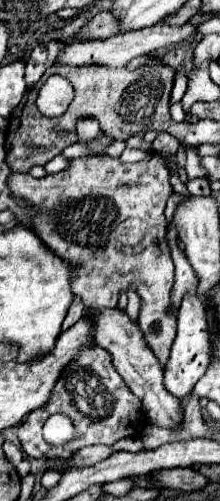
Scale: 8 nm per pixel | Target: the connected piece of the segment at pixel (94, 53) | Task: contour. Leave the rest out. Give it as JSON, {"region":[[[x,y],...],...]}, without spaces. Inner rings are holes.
{"region":[[[187,23],[187,25],[155,25],[147,29],[139,29],[133,33],[119,33],[109,39],[99,39],[99,41],[71,41],[67,43],[67,49],[59,53],[57,65],[73,65],[73,67],[83,67],[83,65],[103,65],[103,67],[125,67],[133,57],[137,55],[147,55],[151,51],[157,51],[161,47],[169,47],[175,43],[183,43],[191,39],[191,35],[197,33],[197,25]]]}

